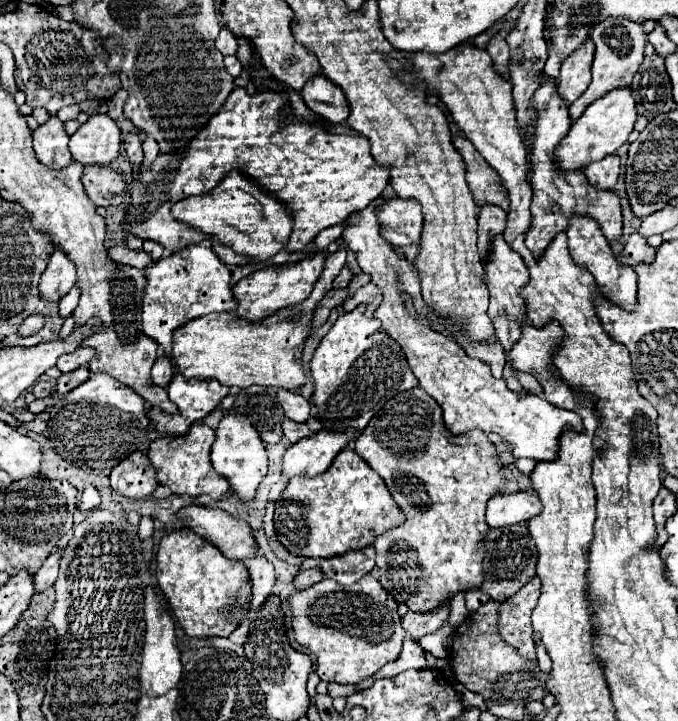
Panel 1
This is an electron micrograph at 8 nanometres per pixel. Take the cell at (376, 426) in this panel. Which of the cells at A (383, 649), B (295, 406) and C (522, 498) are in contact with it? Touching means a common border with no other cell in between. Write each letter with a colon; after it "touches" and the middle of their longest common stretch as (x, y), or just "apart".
A: touches (385, 589)
B: apart
C: touches (485, 508)

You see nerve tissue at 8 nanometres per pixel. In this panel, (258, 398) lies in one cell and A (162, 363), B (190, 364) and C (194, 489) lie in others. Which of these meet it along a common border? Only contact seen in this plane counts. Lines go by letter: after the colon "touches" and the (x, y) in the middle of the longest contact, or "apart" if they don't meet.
A: apart
B: touches (256, 384)
C: apart

